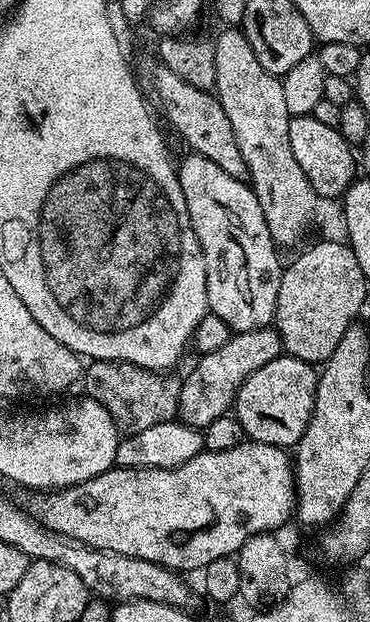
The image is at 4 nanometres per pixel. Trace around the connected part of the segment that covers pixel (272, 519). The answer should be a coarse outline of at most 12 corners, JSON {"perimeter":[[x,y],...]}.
{"perimeter":[[250,440],[31,496],[48,530],[187,574],[296,512]]}

